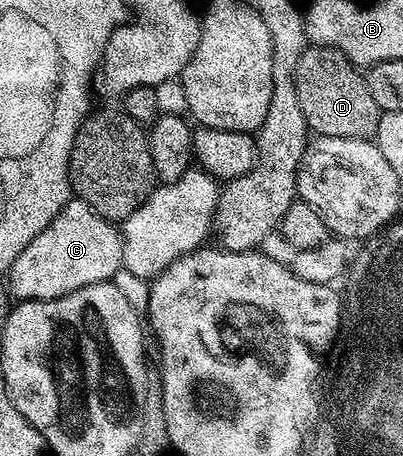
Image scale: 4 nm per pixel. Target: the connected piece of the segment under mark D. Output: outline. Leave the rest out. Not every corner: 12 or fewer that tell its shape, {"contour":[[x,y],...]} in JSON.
{"contour":[[307,46],[296,93],[315,136],[370,139],[379,110],[335,47]]}

